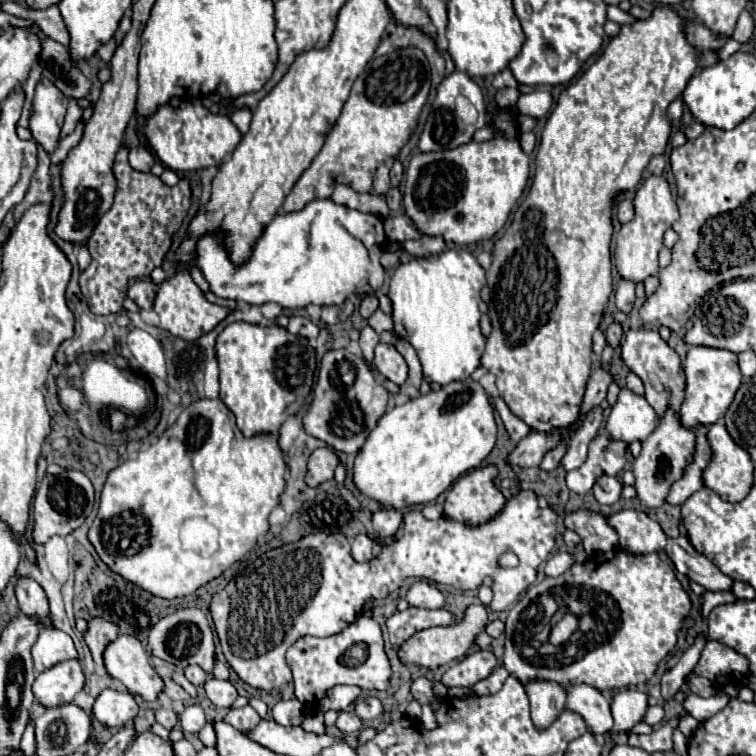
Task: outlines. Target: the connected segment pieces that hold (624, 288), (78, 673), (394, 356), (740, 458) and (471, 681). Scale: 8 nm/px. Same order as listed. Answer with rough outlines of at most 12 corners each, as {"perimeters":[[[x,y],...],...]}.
{"perimeters":[[[618,279],[616,305],[630,313],[636,283]],[[78,659],[40,673],[32,685],[42,707],[70,703],[84,687]],[[378,343],[374,367],[396,385],[408,365],[392,345]],[[710,429],[712,463],[704,485],[724,501],[742,501],[754,485],[754,461],[728,435]],[[476,651],[450,667],[446,687],[472,687],[486,679],[498,659]]]}

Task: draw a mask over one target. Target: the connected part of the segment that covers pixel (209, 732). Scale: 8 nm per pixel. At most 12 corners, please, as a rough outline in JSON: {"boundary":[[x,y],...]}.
{"boundary":[[210,723],[200,729],[198,737],[206,747],[216,745]]}

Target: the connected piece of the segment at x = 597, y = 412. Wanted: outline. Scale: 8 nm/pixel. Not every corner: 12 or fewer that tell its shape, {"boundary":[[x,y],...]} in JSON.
{"boundary":[[592,407],[574,431],[562,459],[566,471],[584,463],[588,443],[604,421],[602,407]]}

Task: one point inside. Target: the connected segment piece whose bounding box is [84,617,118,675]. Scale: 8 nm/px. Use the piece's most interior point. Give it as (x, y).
(100, 632)

